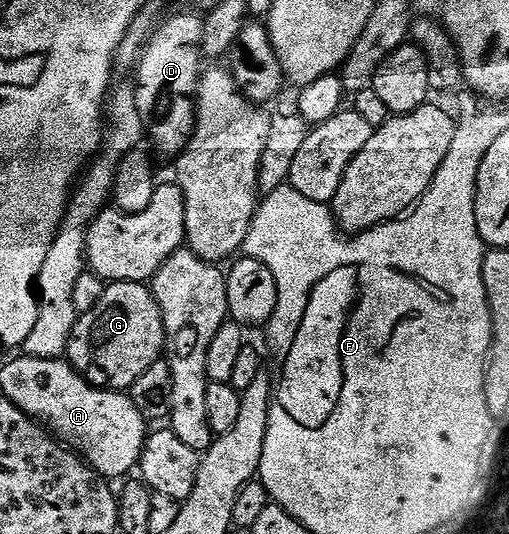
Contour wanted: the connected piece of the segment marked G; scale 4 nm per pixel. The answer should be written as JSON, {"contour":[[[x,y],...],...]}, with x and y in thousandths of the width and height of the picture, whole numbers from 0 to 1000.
{"contour":[[[224,528],[208,534],[202,554],[179,584],[157,590],[136,631],[132,676],[177,721],[216,732],[251,732],[253,725],[318,669],[324,654],[324,616],[301,545],[275,528]]]}

